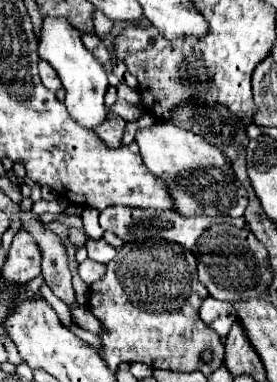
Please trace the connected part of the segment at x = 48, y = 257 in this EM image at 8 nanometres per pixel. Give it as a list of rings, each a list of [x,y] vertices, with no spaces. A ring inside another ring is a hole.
[[[32,210],[20,212],[20,220],[24,224],[24,230],[28,230],[36,238],[42,250],[42,274],[46,278],[46,284],[60,300],[64,300],[66,304],[74,304],[76,298],[74,298],[74,288],[72,288],[72,276],[68,270],[66,248],[62,240],[56,234],[48,232],[40,224],[40,216],[34,214]]]

